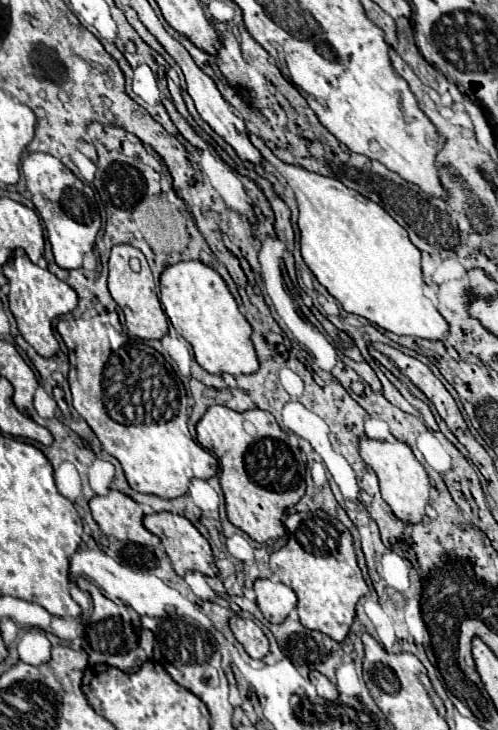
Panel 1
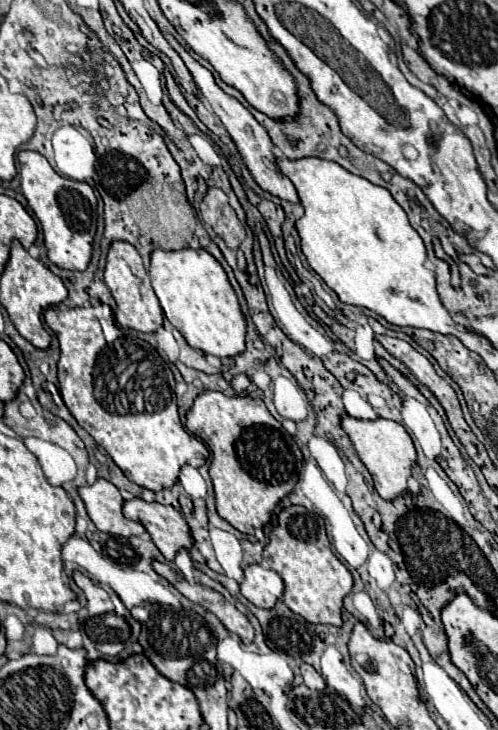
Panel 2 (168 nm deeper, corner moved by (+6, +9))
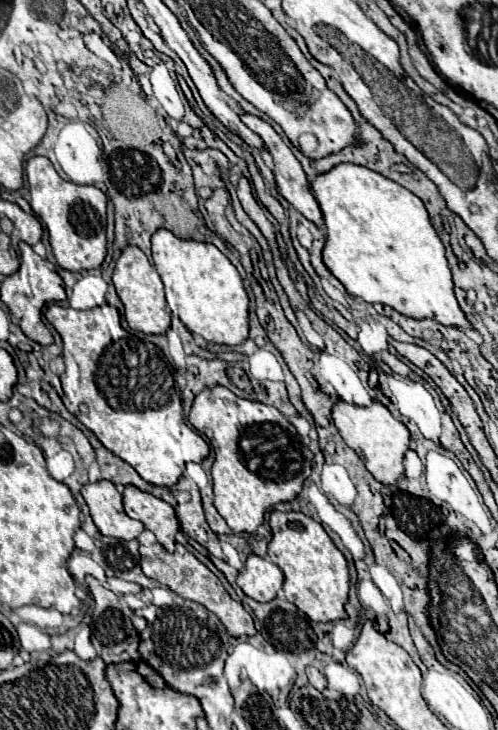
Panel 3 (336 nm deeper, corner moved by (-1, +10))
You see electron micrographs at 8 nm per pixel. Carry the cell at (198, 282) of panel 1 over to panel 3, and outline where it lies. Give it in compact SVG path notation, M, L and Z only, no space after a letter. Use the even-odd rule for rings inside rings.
M168 230L152 236L154 266L166 288L170 310L192 332L212 344L238 346L248 338L248 294L232 262L210 242L180 240Z

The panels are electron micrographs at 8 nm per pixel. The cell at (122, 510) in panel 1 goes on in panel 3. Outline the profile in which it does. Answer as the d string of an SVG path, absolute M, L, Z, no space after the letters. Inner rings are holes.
M98 480L82 486L82 496L90 508L96 528L104 536L132 540L144 530L144 524L132 520L122 508L122 496L110 480Z

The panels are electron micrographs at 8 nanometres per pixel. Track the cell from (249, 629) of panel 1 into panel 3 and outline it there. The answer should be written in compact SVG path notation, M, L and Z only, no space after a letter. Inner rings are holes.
M158 542L152 544L152 546L140 546L140 566L142 566L142 570L148 578L158 580L160 584L168 586L178 596L182 596L186 600L194 600L194 602L206 606L210 612L214 612L222 620L222 624L226 626L230 636L238 638L238 636L254 636L256 634L254 620L244 610L244 606L236 600L232 600L230 594L224 590L222 582L202 562L198 562L190 552L186 552L184 556L180 556L178 552L168 554L164 550L164 546L158 544Z

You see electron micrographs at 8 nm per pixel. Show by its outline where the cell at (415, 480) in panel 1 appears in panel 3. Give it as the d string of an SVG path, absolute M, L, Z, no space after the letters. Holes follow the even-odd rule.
M340 400L332 408L332 420L346 444L358 452L358 456L364 460L366 468L378 482L392 486L398 482L398 478L404 476L404 454L410 450L412 436L408 428L400 420L396 420L384 404L372 402L372 406L360 408Z

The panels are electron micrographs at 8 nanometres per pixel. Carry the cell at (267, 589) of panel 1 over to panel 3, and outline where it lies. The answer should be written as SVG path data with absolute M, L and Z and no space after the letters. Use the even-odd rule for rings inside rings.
M248 556L244 572L238 576L238 586L246 596L256 602L270 602L282 590L284 574L282 570L266 558Z

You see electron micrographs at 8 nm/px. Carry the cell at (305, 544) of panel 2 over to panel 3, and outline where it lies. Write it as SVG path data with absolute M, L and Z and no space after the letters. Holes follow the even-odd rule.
M302 512L270 514L272 540L268 544L268 558L284 572L284 594L314 622L332 622L348 618L344 606L348 602L350 572L344 554L334 546L322 524Z

